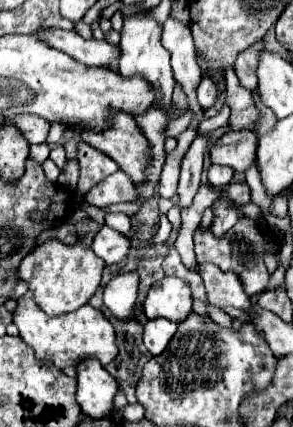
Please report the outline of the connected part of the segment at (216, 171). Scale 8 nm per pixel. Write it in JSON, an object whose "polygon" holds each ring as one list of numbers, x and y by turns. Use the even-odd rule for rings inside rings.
{"polygon":[[210,166,208,168,208,182,214,186,214,188,220,188,220,186,226,186,232,182,232,176,234,176,234,170,230,170,230,166]]}

